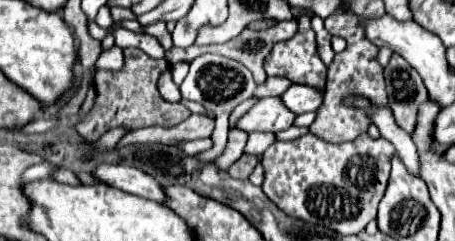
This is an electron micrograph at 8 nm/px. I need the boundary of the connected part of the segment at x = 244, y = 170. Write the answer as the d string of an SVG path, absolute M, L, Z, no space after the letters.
M243 155L241 159L237 159L229 169L227 173L233 177L233 179L247 179L251 175L251 171L255 169L255 165L259 163L259 155Z

